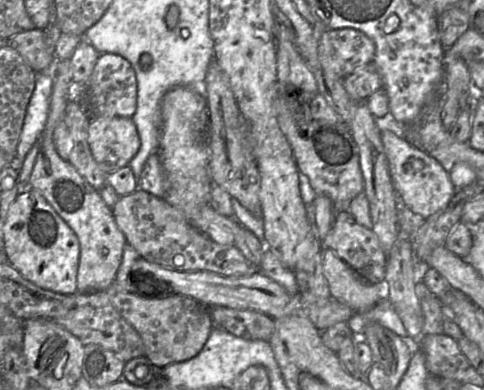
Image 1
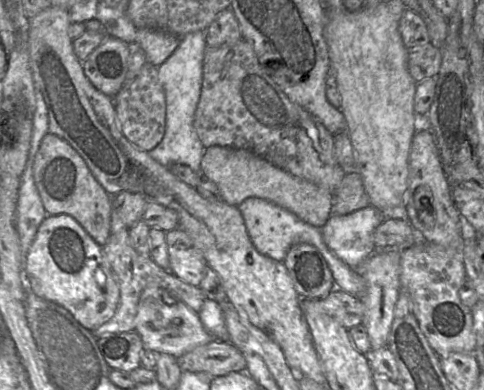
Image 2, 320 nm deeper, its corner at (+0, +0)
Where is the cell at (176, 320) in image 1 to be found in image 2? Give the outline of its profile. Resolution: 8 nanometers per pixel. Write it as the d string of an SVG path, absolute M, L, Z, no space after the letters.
M113 207L111 213L111 233L107 244L103 247L101 271L105 276L105 283L111 281L118 286L119 299L113 315L94 334L102 337L105 334L135 331L135 316L142 292L146 288L157 288L162 291L162 300L166 304L181 302L192 311L199 313L205 296L199 287L192 286L178 277L170 270L159 267L148 256L139 254L131 245L129 228L121 220L117 210Z

